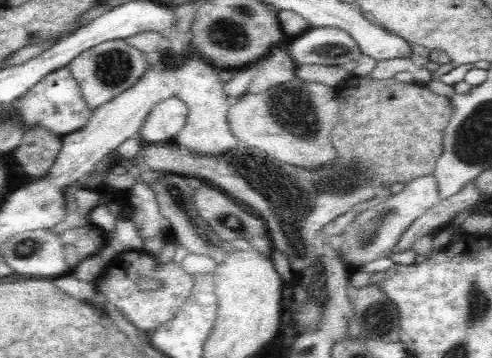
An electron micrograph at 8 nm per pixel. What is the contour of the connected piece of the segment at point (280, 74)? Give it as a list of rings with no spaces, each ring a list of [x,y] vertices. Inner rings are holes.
[[[286,49],[276,50],[269,58],[258,63],[260,69],[254,74],[247,87],[248,92],[260,93],[273,85],[290,81],[296,77],[296,64],[292,62]]]

